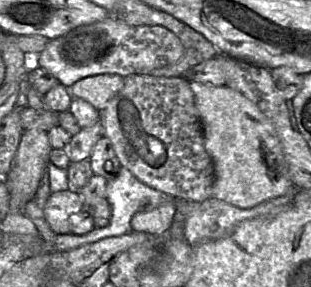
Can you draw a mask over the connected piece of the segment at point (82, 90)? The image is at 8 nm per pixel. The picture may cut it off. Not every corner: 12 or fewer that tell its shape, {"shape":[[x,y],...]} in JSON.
{"shape":[[114,74],[87,77],[73,84],[72,98],[101,111],[123,88]]}

